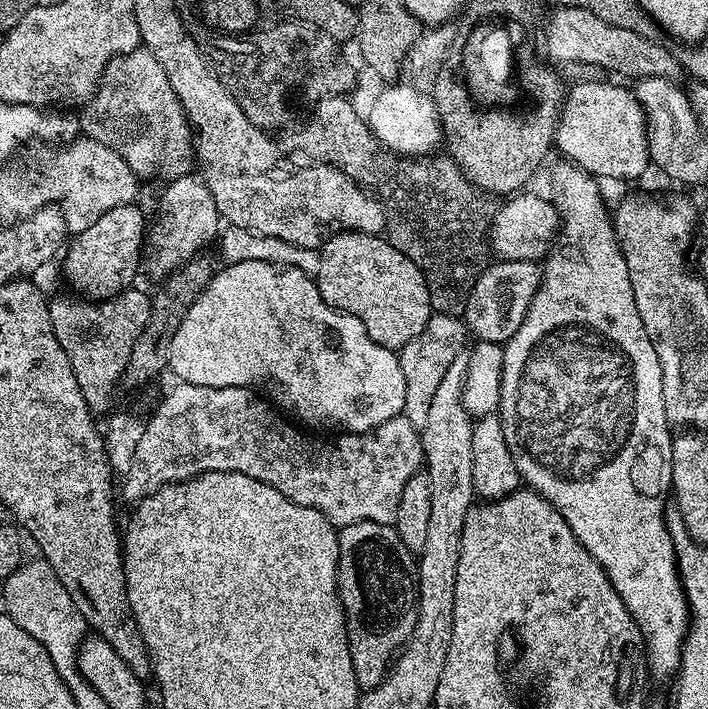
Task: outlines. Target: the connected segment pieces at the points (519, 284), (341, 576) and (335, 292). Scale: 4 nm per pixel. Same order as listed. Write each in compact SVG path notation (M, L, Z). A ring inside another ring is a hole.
M500 260L489 263L481 276L474 282L468 301L462 309L462 319L477 341L505 345L508 339L522 326L530 302L540 289L542 268L534 260Z
M354 522L338 532L338 570L336 581L344 607L348 631L348 649L354 666L354 678L361 689L376 688L390 671L394 657L412 638L418 607L418 560L398 538L395 527L378 522Z
M340 232L325 242L319 254L314 279L322 298L331 308L358 318L374 342L399 350L410 338L422 334L422 326L434 314L426 278L420 267L387 238L365 232Z

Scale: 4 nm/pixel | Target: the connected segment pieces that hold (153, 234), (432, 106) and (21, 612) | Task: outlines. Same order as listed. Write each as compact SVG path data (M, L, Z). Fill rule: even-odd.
M181 174L175 180L167 181L164 194L160 198L160 217L156 220L156 225L151 225L146 236L146 264L152 267L152 272L159 278L167 277L169 272L175 272L185 264L187 260L192 260L195 256L201 255L205 251L204 247L208 243L215 241L222 231L222 217L218 206L214 206L214 198L210 190L205 186L203 179L199 175L187 176Z
M393 83L385 92L376 96L372 109L366 112L366 119L377 141L384 144L400 158L424 158L435 153L442 144L442 127L440 115L436 109L436 101L427 91L419 92L408 84ZM412 156L412 157L408 157Z
M36 558L33 564L25 562L17 572L6 577L3 584L3 611L7 612L14 622L18 622L18 626L22 626L26 634L42 642L46 654L50 654L58 671L65 677L75 677L78 672L80 645L84 643L90 629L51 566L40 558Z

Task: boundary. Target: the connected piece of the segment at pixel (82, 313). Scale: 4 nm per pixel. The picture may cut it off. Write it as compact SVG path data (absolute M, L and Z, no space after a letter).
M133 286L99 302L85 302L72 294L53 295L49 299L54 338L58 338L58 346L66 350L78 390L82 390L82 398L86 398L86 406L93 414L107 413L113 407L108 392L115 390L116 383L121 383L128 359L132 357L134 342L138 342L138 334L142 334L142 330L146 330L146 322L150 322L153 297L139 292L138 288Z

